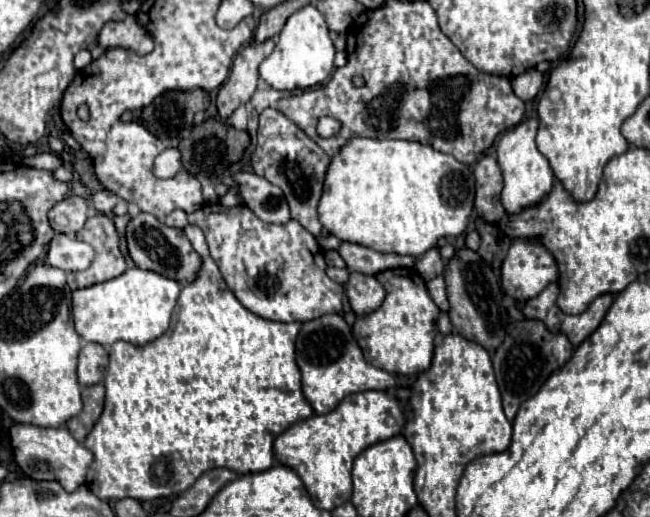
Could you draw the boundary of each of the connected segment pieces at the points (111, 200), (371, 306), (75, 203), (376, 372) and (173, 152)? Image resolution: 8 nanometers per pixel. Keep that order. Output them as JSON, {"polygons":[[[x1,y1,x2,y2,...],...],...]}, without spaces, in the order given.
{"polygons":[[[99,190,93,194,93,206,103,214,111,214,115,204,117,204,117,196,111,194,109,190]],[[351,272,345,292,355,314,367,314,379,308,385,298,385,288,381,286,381,282,375,276,361,272]],[[69,196,61,200,49,212,49,222,55,232,75,236,87,220,87,202,81,196]],[[325,314,321,318,303,322,295,348,303,382,303,396,313,406,315,414,331,412,347,394,363,390,389,390,395,386,395,378,389,372,365,362,347,322,339,314]],[[167,148,155,158,155,170,161,178,175,176,181,170,181,154,177,148]]]}

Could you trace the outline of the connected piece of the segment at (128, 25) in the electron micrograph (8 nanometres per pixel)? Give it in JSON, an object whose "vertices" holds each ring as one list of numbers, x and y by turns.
{"vertices":[[125,16,121,22,107,22,97,42,101,48,123,46,139,54,149,54,153,50,151,34,137,24,135,16]]}

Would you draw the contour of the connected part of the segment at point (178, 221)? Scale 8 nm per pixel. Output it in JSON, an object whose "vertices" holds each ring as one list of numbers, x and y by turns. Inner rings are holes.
{"vertices":[[173,210,167,218,165,224,171,228,185,228,187,226,187,214,183,210]]}

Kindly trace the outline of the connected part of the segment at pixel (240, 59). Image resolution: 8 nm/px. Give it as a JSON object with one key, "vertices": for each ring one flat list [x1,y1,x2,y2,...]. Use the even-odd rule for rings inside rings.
{"vertices":[[269,38,261,44,249,44,237,52,231,64,229,78,221,84,217,94,217,110,223,120,253,96,259,78,259,64,273,52,273,48,275,40]]}

